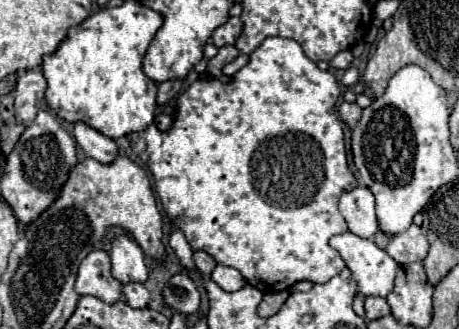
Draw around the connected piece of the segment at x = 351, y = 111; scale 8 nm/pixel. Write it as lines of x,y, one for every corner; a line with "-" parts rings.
342,103
340,109
338,109
338,113
340,113
340,119
352,129
358,123
358,119
360,119
362,109
356,103

